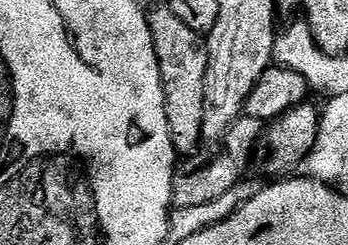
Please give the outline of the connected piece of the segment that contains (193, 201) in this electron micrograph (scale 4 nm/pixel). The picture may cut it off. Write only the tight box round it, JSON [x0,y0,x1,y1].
[173,116,264,208]

